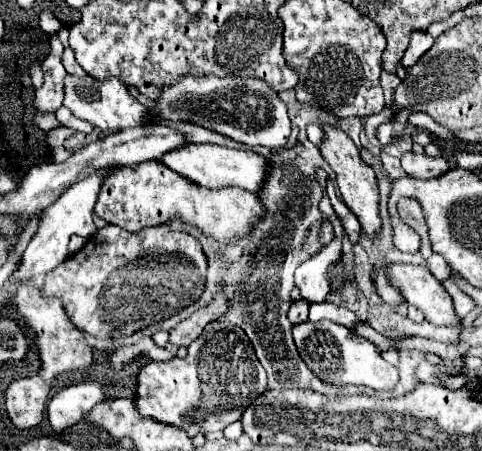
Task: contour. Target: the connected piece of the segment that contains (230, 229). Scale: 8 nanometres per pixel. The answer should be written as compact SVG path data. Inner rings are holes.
M160 161L144 165L114 169L104 181L94 207L94 213L104 221L124 227L126 231L140 231L144 227L164 225L170 219L182 219L202 233L228 245L236 237L246 237L264 221L266 207L258 195L244 193L244 189L204 189L180 173L172 173Z

